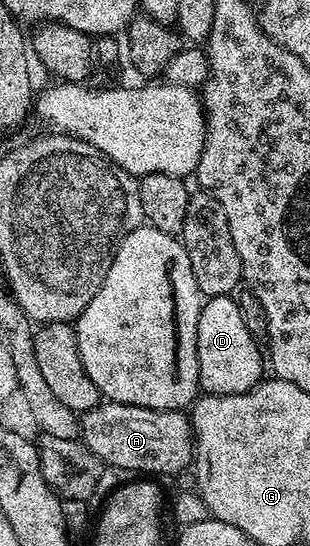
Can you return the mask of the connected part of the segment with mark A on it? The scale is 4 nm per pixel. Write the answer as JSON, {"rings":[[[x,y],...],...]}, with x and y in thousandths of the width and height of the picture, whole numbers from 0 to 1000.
{"rings":[[[329,736],[271,756],[258,773],[258,804],[339,853],[403,857],[419,868],[584,864],[629,841],[623,780],[584,751],[506,755],[494,747]]]}

